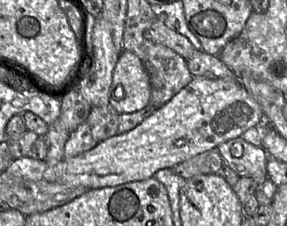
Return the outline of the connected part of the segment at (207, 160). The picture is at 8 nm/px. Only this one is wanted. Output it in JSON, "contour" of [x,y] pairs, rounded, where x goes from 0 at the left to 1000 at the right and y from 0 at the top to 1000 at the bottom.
{"contour":[[[756,655],[697,677],[652,712],[596,743],[610,770],[645,796],[697,770],[746,770],[780,788],[819,832],[836,779],[798,739]]]}

